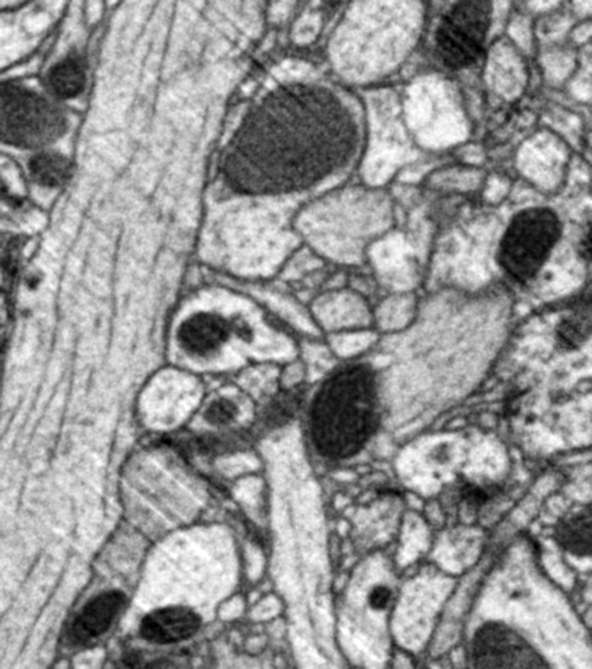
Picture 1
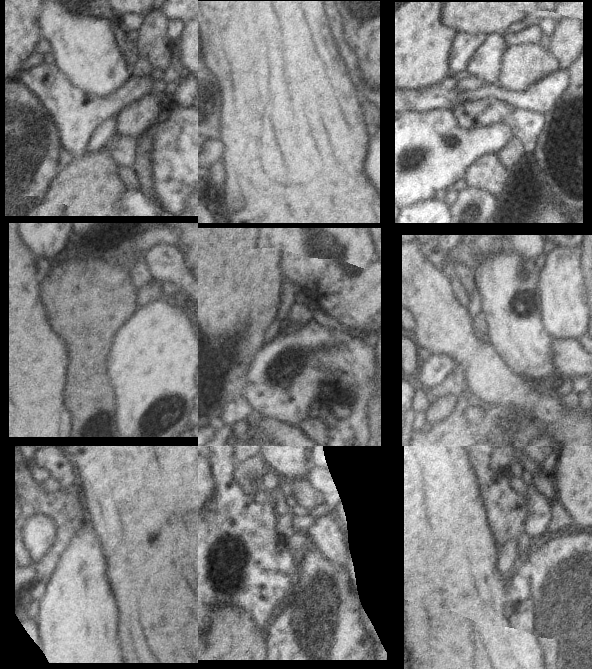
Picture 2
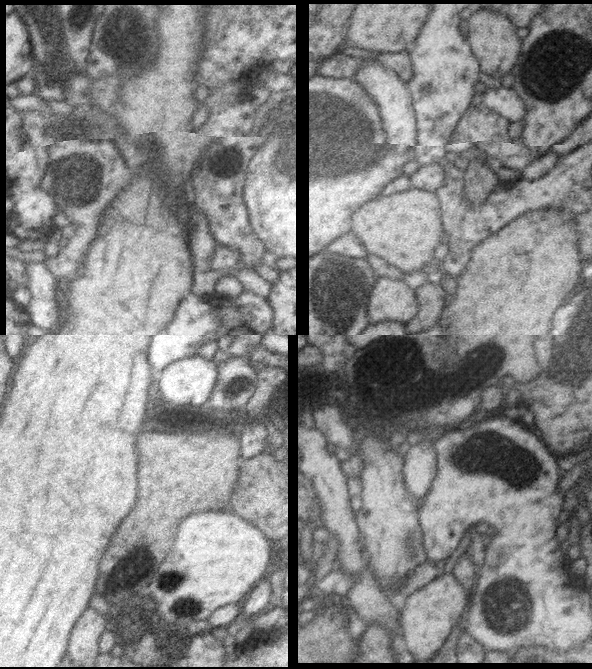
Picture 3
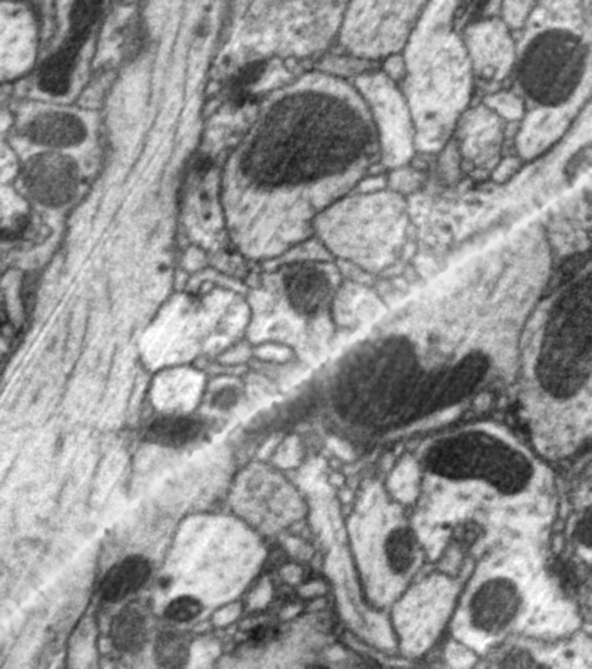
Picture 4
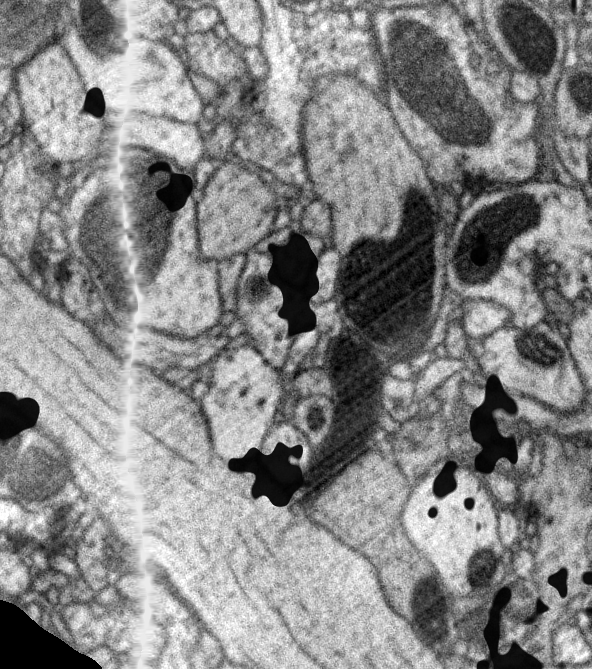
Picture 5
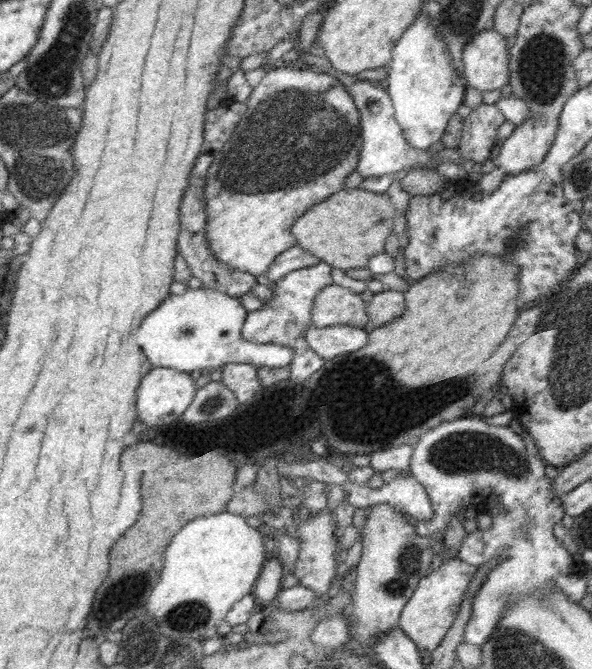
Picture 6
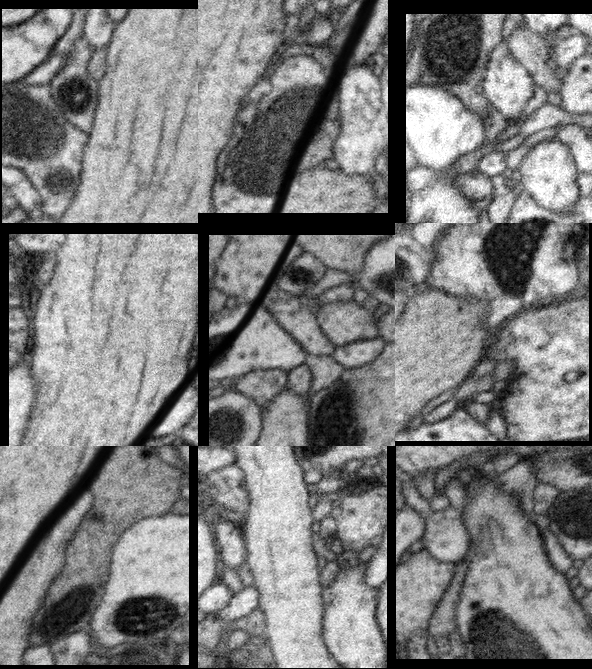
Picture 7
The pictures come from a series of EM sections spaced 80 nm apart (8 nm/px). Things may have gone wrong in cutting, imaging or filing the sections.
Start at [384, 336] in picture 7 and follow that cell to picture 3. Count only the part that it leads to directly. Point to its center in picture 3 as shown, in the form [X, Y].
[430, 297]

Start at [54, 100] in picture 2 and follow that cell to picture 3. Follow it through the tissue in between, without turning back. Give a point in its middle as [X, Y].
[396, 110]

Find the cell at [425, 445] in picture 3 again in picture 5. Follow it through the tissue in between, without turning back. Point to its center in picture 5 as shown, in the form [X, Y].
[481, 318]

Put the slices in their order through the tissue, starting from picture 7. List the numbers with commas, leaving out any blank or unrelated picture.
7, 1, 2, 6, 5, 4, 3

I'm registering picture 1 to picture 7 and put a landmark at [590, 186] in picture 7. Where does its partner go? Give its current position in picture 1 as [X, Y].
[586, 177]

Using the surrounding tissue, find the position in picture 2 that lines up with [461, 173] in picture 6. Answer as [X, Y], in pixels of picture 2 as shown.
[158, 91]

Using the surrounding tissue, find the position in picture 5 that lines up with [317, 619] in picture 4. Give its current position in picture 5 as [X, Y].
[555, 453]

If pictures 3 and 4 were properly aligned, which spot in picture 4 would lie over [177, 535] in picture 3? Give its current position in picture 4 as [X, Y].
[177, 534]

